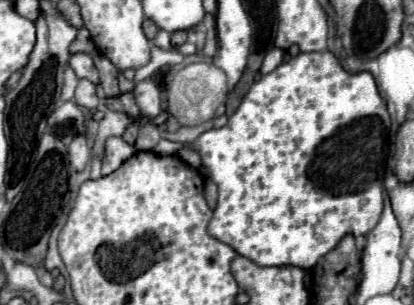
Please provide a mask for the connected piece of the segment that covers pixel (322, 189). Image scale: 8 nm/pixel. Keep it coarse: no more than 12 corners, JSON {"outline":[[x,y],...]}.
{"outline":[[298,54],[188,148],[208,234],[312,268],[382,214],[368,72]]}

